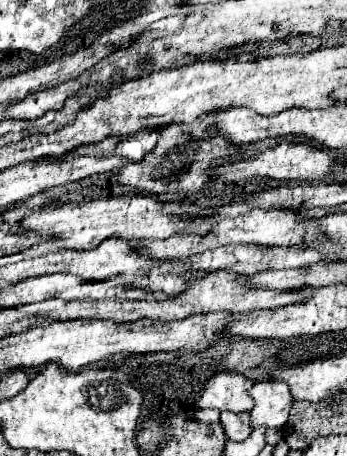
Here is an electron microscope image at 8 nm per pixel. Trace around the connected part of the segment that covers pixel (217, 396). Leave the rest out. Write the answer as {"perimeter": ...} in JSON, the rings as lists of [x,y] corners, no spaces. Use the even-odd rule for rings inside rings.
{"perimeter":[[[216,373],[212,375],[202,389],[202,395],[198,399],[198,407],[214,407],[220,411],[250,411],[252,401],[250,401],[250,387],[254,383],[238,373]]]}

